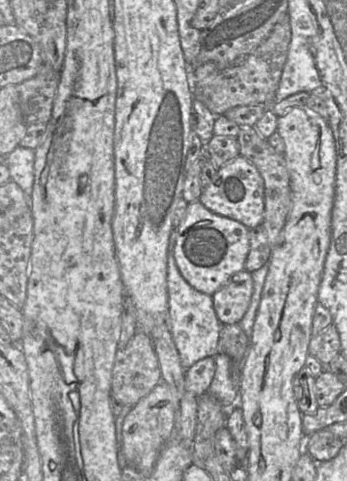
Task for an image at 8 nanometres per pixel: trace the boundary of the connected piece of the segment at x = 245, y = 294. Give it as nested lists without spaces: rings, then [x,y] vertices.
[[[242,270],[230,277],[227,283],[213,295],[213,306],[220,322],[239,323],[245,315],[254,292],[251,273]]]

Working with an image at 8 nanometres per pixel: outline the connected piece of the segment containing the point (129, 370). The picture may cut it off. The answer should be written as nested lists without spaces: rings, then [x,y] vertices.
[[[140,329],[124,348],[119,348],[112,370],[111,399],[133,407],[162,381],[161,371],[150,337]]]

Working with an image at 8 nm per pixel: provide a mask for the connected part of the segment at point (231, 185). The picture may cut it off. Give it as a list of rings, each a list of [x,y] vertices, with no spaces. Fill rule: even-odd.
[[[239,155],[218,168],[216,181],[203,187],[198,200],[213,213],[236,220],[252,229],[260,226],[264,219],[264,179],[248,159]]]

